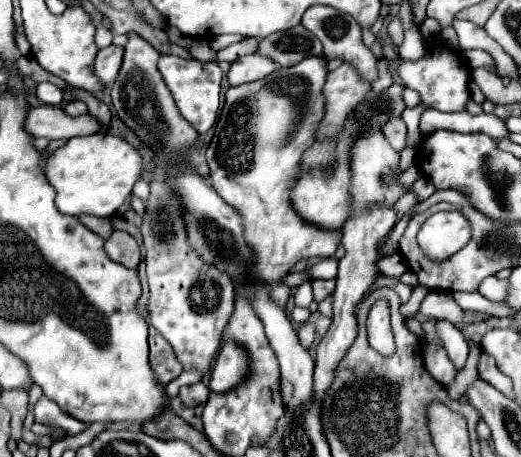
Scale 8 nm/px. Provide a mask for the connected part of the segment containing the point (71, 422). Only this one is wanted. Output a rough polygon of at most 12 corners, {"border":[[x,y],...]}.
{"border":[[44,395],[36,401],[38,423],[80,433],[86,423],[66,415]]}

